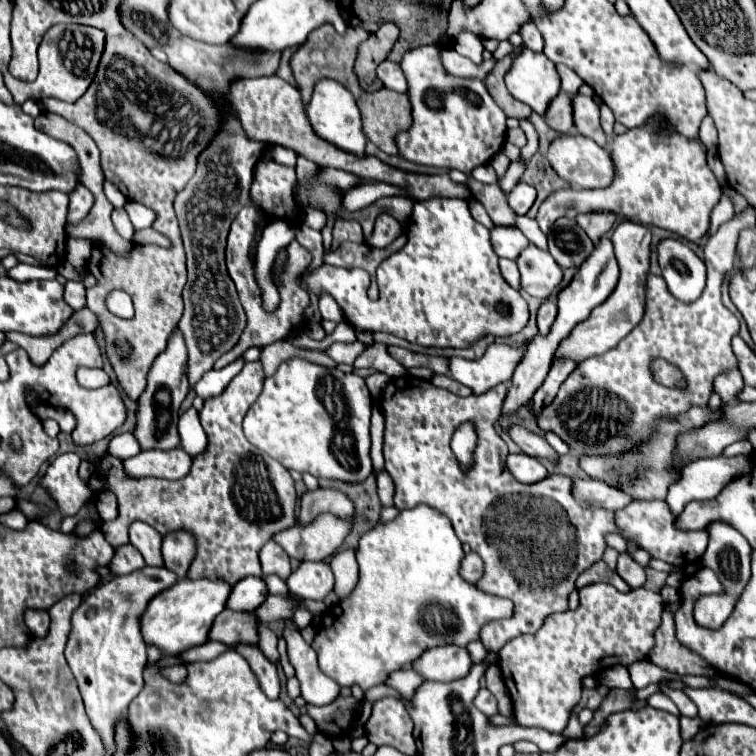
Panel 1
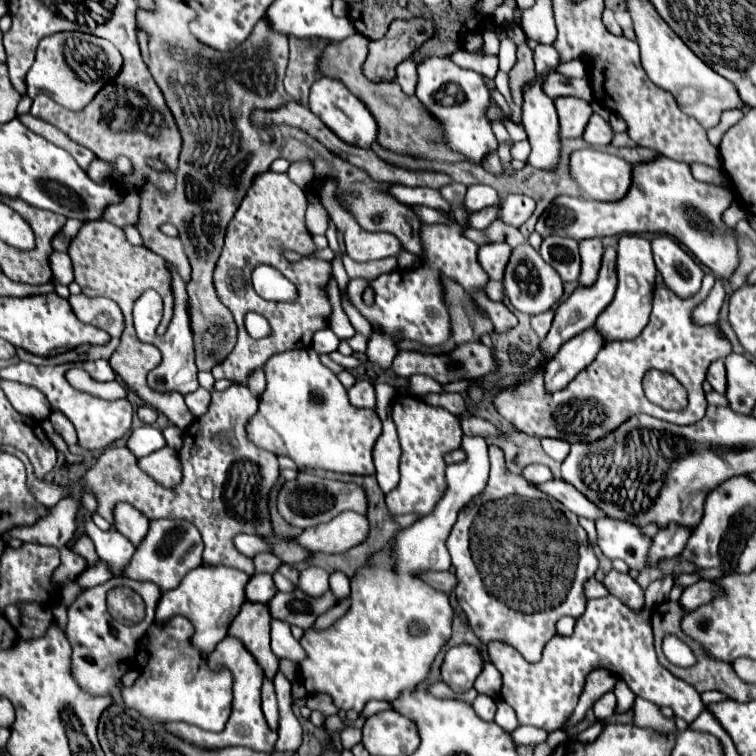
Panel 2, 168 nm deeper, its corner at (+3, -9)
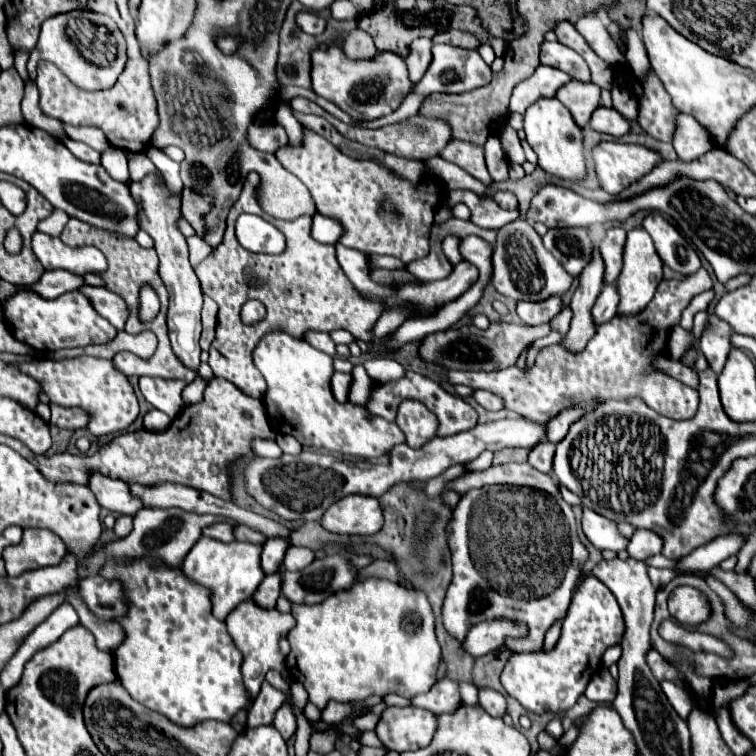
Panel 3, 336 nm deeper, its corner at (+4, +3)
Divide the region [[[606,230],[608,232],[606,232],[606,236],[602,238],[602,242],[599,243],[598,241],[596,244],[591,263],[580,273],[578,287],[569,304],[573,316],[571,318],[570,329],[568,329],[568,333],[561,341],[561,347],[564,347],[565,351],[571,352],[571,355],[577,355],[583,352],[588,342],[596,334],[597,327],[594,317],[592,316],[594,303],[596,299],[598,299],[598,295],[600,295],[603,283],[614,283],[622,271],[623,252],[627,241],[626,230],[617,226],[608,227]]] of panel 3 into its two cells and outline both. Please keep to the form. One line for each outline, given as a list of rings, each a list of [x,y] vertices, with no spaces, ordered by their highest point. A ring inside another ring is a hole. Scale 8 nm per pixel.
[[[620,227],[606,228],[606,236],[599,241],[596,247],[599,249],[605,266],[604,283],[614,283],[619,278],[623,267],[623,252],[627,241],[626,230]]]
[[[595,247],[591,263],[580,273],[579,284],[569,307],[572,310],[570,329],[561,341],[561,347],[571,355],[584,351],[586,345],[596,334],[597,327],[592,316],[592,308],[604,283],[605,266],[599,249]]]

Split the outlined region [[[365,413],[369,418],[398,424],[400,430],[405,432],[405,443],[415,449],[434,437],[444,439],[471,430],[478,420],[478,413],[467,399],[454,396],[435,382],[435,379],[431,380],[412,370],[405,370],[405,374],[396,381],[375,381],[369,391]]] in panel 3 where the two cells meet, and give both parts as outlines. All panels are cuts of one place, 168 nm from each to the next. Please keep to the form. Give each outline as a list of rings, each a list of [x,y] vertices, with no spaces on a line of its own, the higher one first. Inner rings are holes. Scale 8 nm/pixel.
[[[405,370],[405,374],[396,381],[375,381],[369,391],[368,402],[365,404],[365,413],[369,418],[384,419],[389,423],[395,422],[396,409],[403,400],[416,399],[428,408],[437,418],[437,432],[435,437],[444,439],[459,432],[465,432],[477,425],[478,413],[467,399],[454,396],[444,390],[441,384],[412,370]]]
[[[403,400],[396,409],[395,423],[405,432],[411,448],[418,449],[435,437],[437,418],[419,400]]]

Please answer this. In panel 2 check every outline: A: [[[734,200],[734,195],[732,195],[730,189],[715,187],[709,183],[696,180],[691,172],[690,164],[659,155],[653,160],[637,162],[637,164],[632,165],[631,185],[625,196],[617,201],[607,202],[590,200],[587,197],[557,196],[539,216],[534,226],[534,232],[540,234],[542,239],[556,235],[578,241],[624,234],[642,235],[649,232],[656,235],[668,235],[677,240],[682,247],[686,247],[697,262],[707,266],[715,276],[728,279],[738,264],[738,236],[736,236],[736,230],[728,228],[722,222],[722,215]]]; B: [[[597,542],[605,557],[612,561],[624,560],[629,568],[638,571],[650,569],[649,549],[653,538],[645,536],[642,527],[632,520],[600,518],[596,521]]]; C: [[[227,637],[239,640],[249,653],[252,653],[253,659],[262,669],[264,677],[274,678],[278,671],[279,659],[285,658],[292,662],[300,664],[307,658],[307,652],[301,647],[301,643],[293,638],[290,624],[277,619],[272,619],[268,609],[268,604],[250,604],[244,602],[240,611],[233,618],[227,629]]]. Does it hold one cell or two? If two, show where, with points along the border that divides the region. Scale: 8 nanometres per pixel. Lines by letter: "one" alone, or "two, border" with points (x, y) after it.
A: one
B: one
C: two, border (272, 619), (269, 622), (269, 645), (272, 653), (278, 659)

